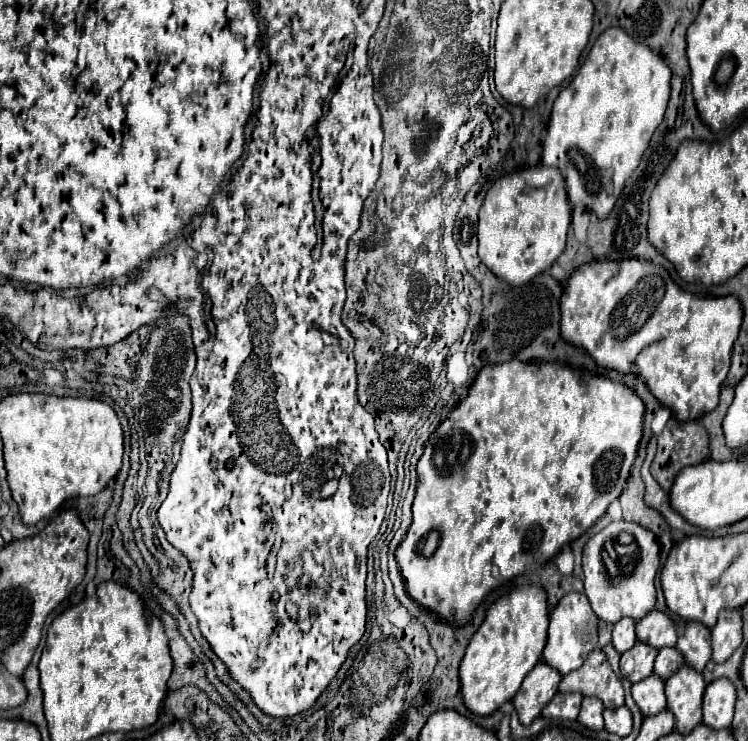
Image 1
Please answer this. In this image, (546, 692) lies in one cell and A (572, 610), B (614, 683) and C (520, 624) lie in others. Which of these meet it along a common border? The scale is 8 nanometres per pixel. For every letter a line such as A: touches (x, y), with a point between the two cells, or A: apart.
A: touches (552, 666)
B: touches (559, 683)
C: touches (524, 678)

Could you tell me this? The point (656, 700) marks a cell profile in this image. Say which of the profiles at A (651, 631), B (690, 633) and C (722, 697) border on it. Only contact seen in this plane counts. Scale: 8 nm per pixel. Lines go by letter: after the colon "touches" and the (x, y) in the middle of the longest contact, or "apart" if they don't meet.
A: apart
B: apart
C: apart

